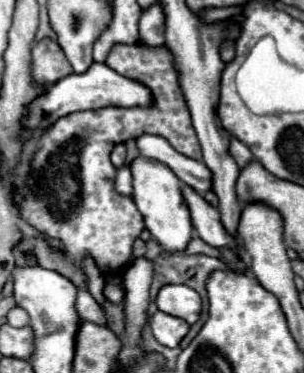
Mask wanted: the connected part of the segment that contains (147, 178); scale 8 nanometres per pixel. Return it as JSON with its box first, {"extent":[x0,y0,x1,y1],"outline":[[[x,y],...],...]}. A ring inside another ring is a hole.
{"extent":[130,157,192,251],"outline":[[[136,157],[130,163],[130,171],[132,171],[132,179],[134,179],[132,197],[134,197],[138,211],[144,215],[146,229],[166,251],[184,251],[190,241],[192,221],[190,221],[190,211],[188,211],[184,195],[182,195],[182,181],[164,163],[158,163],[158,161],[146,159],[146,157]]]}

